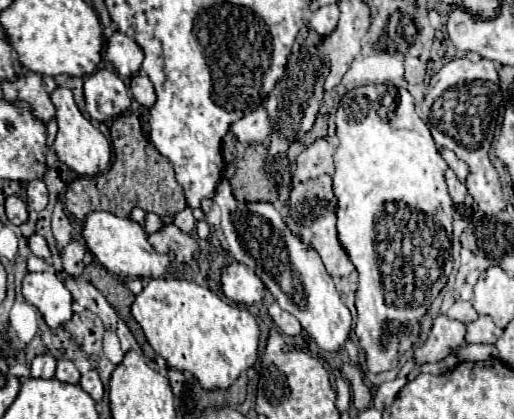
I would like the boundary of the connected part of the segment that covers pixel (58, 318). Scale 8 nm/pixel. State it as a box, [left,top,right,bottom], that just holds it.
[22,269,72,329]

